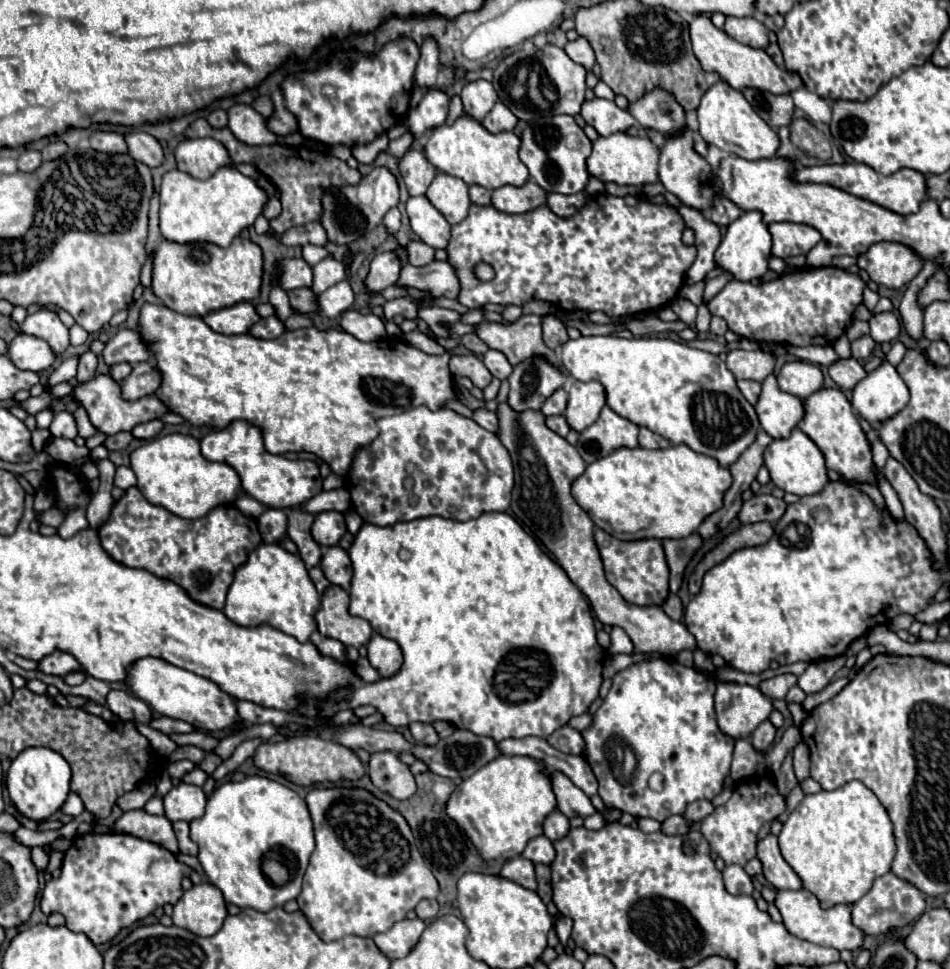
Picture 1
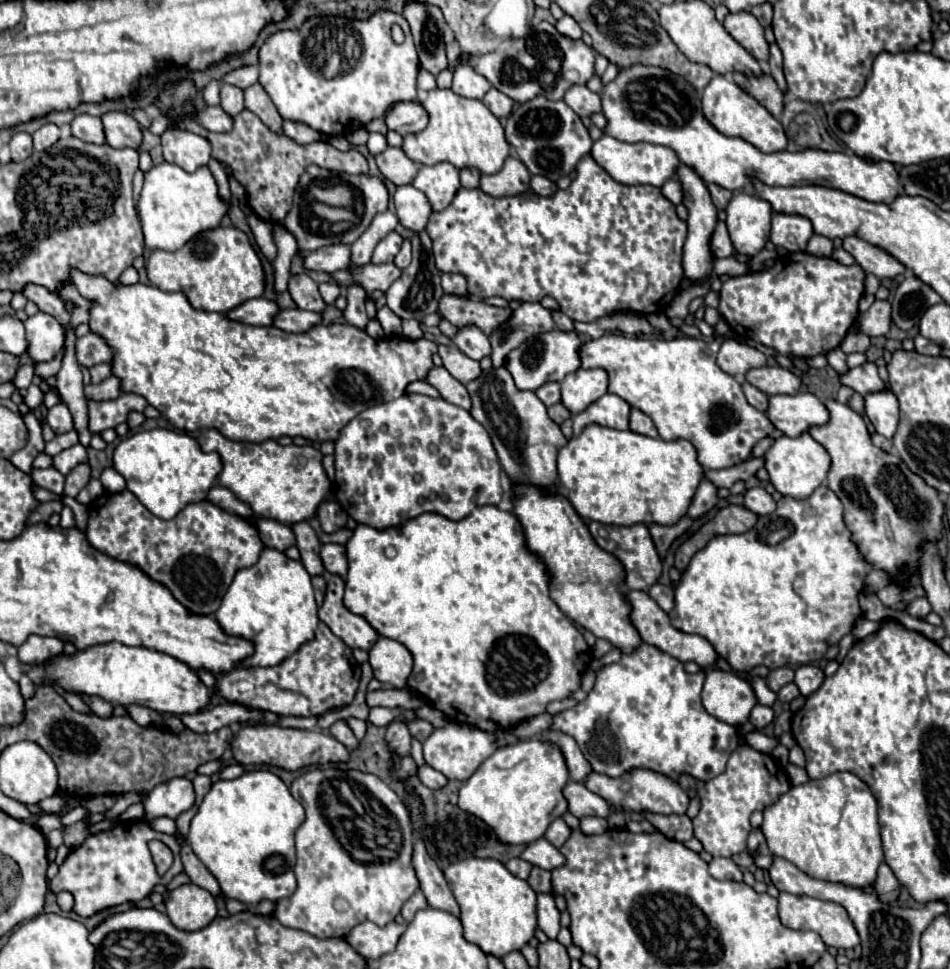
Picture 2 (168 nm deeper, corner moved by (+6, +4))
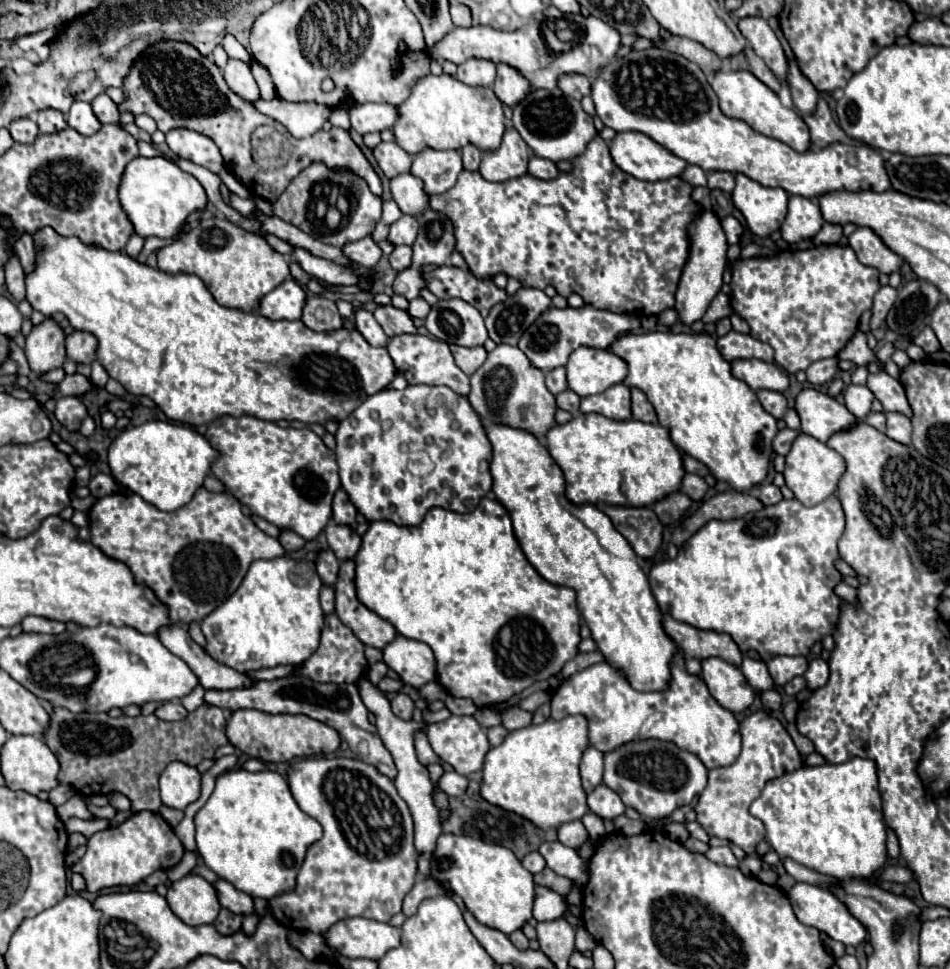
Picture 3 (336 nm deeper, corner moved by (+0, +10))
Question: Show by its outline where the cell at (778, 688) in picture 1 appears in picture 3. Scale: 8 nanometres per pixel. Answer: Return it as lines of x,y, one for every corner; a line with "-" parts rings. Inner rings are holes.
777,656
767,662
769,674
775,686
785,686
795,676
801,676
807,670
807,660
803,656

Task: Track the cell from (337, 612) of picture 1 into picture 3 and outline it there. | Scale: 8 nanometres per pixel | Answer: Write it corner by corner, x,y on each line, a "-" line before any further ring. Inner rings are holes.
353,560
341,562
339,580
335,584
335,614
353,630
353,634
373,648
383,648
395,638
395,628
379,618
373,610
363,606
355,596
355,564

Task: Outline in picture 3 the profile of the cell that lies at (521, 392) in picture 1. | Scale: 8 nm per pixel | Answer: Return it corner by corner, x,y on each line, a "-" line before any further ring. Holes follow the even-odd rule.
551,306
545,314
541,314
521,336
519,350
527,354
531,366
539,370
553,370
557,366
565,366
571,352
579,346
591,346
591,348
607,348
617,336
637,330
641,326
639,316
629,314
613,314
607,310
595,310
593,306
583,306
579,310
565,308
559,310

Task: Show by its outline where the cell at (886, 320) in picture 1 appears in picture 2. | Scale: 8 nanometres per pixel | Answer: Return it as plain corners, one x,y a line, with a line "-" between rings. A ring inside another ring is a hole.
875,300
871,308
861,314
861,332
867,336
885,336
891,326
891,304
887,300

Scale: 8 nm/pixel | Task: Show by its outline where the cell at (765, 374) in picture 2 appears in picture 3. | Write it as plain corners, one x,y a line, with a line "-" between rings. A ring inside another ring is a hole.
733,360
731,362
733,376
747,382
751,390
777,390
785,392
789,388
789,376
787,372
777,366
775,362
763,362
763,360

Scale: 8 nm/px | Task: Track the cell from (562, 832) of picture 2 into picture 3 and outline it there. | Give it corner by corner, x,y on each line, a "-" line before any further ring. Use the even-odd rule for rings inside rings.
581,820
565,822
563,826
557,828
557,834
559,834
559,842
563,842
569,848
579,848
589,838
589,834
587,834
585,826
581,824

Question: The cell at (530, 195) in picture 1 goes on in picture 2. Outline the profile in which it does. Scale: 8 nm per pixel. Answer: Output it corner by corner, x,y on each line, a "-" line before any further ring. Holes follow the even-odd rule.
509,156
503,164
503,168
495,174
481,174
479,180
479,188
489,194
489,196
515,196
515,194
523,194
529,190
529,170
525,168
525,164
515,158

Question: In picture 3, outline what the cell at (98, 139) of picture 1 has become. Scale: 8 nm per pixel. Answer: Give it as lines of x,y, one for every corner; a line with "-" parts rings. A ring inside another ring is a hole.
73,102
67,114
67,124
83,136
93,136
101,130
101,122
95,118
95,112
87,102

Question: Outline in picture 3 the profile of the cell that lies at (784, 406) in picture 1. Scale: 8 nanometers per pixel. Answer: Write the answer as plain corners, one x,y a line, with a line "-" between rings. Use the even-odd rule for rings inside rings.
805,388
797,394
795,412
801,418
801,432
817,438
819,442
827,442
833,432
851,428
857,420
845,404
839,404
833,396
813,388

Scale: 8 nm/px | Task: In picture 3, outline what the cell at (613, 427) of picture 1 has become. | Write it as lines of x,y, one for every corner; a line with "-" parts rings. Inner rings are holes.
615,384
601,394
581,398
581,412
597,412
613,420
631,420
631,390
625,384

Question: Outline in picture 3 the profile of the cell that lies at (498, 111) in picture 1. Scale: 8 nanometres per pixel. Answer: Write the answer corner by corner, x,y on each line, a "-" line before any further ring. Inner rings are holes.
505,64
497,66
497,78
493,84
493,92
501,104
515,106
525,98
525,94
529,90
531,90
529,82
517,70
513,70
511,66
505,66

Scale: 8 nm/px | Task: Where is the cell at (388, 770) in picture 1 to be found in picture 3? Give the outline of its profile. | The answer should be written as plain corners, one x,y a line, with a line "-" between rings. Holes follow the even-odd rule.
399,692
399,694
391,700
391,708
395,710
395,716
399,716
401,720
413,720
413,710
415,710
415,706
413,706
413,700
411,700
407,694

